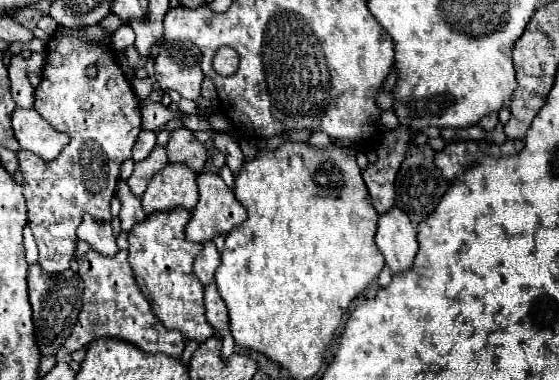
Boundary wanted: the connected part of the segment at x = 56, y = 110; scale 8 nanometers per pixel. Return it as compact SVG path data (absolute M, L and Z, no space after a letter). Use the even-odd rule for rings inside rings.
M97 25L83 29L59 27L55 31L47 45L47 65L43 69L41 83L35 89L35 111L39 111L39 115L43 115L55 131L67 133L71 141L63 147L59 157L49 163L31 151L17 151L19 171L25 177L23 195L29 211L29 227L39 247L39 265L47 273L61 273L69 269L77 241L77 227L81 225L83 213L91 213L97 221L111 221L111 199L115 197L119 167L125 159L131 157L131 149L141 131L137 97L131 89L131 83L125 79L125 73L115 63L115 57L109 55L109 45L111 35ZM93 63L99 65L99 73L91 79L87 75L87 67Z

